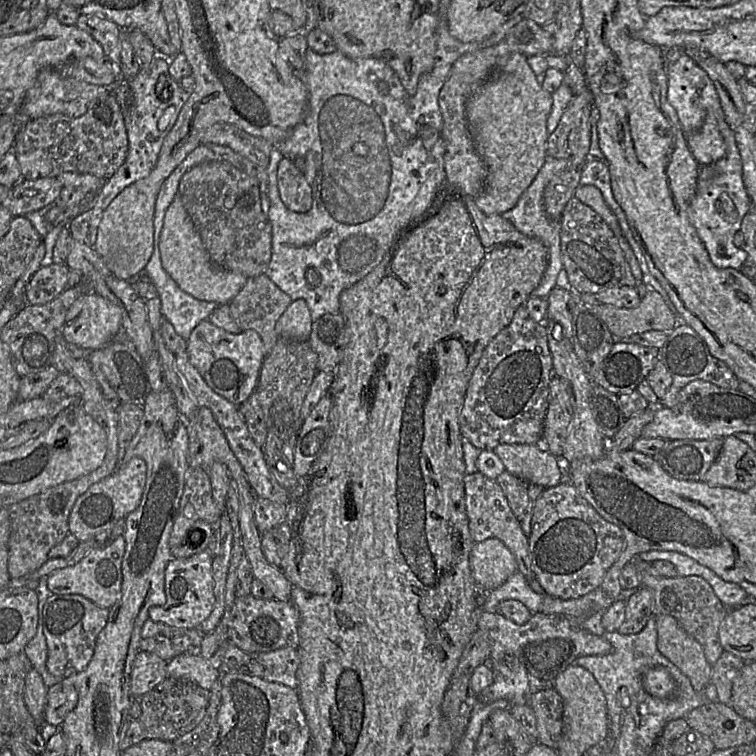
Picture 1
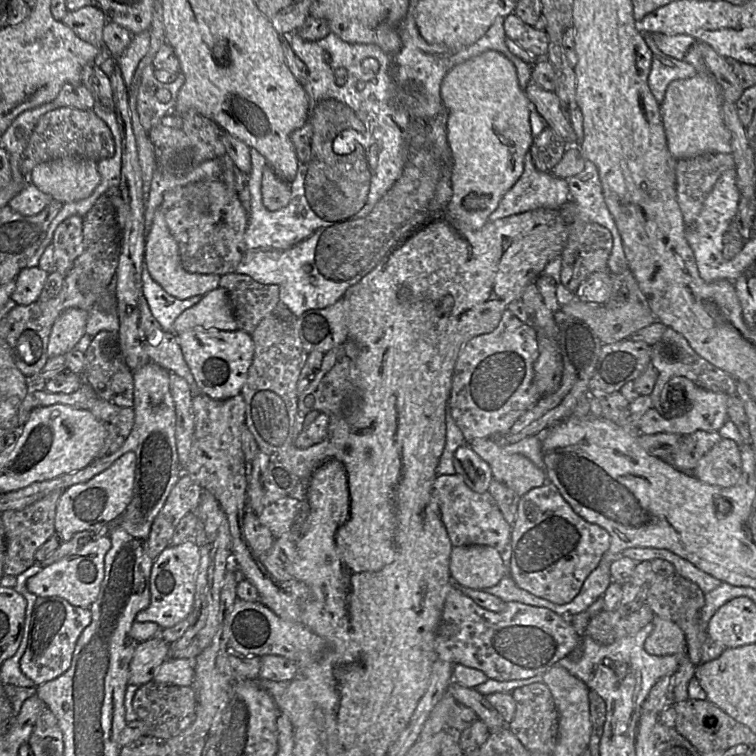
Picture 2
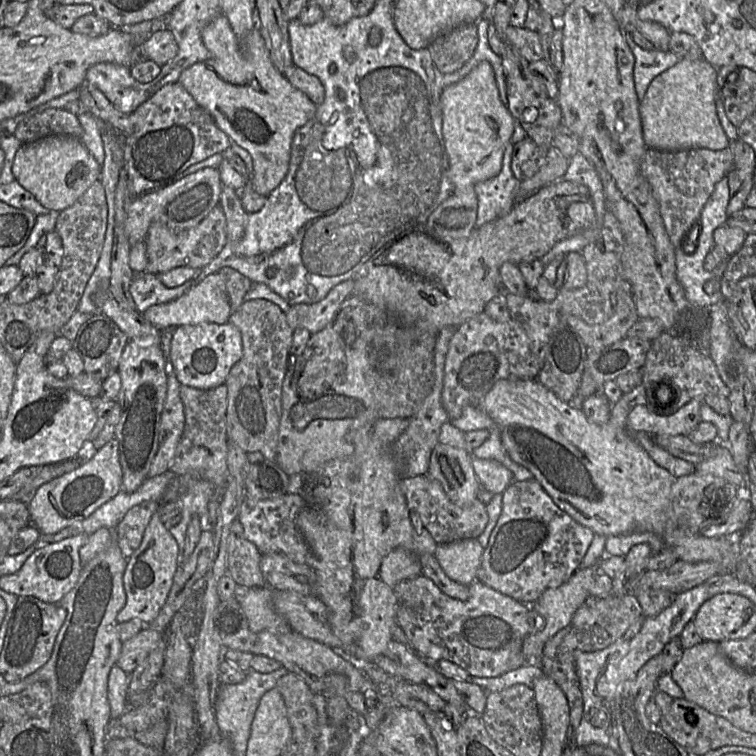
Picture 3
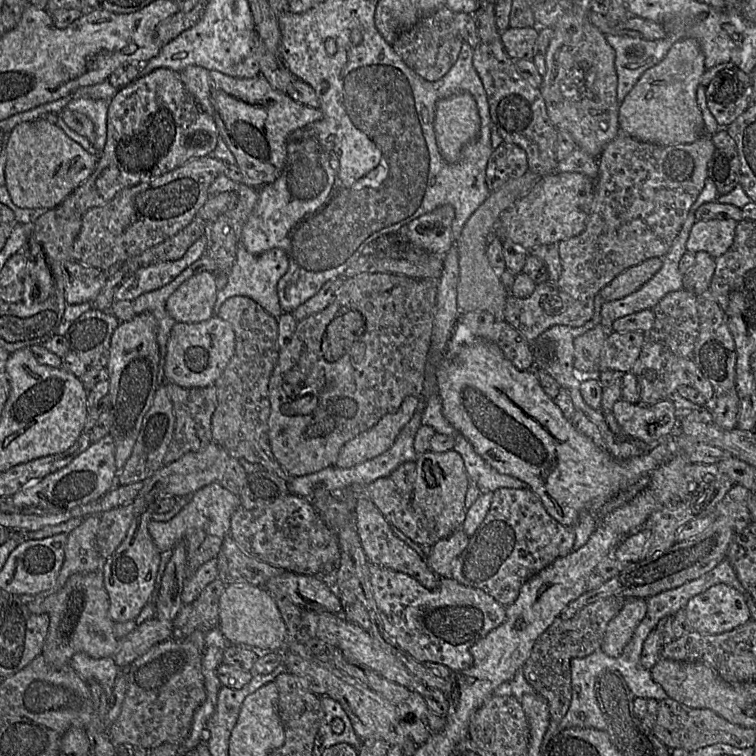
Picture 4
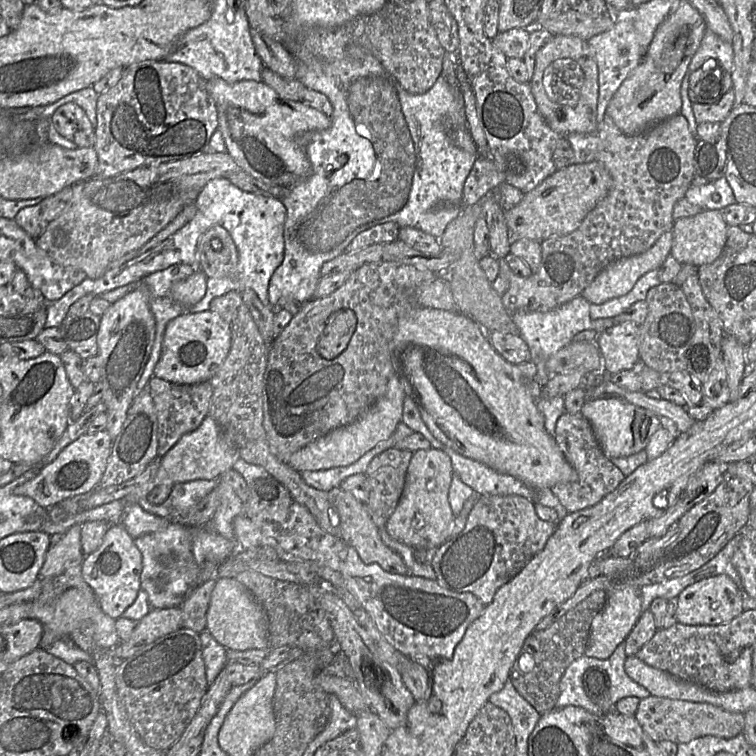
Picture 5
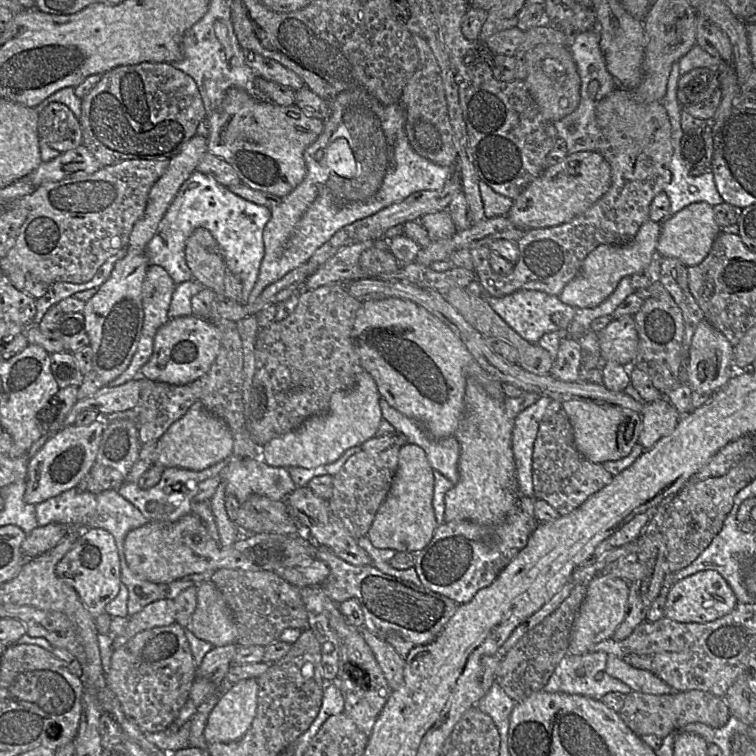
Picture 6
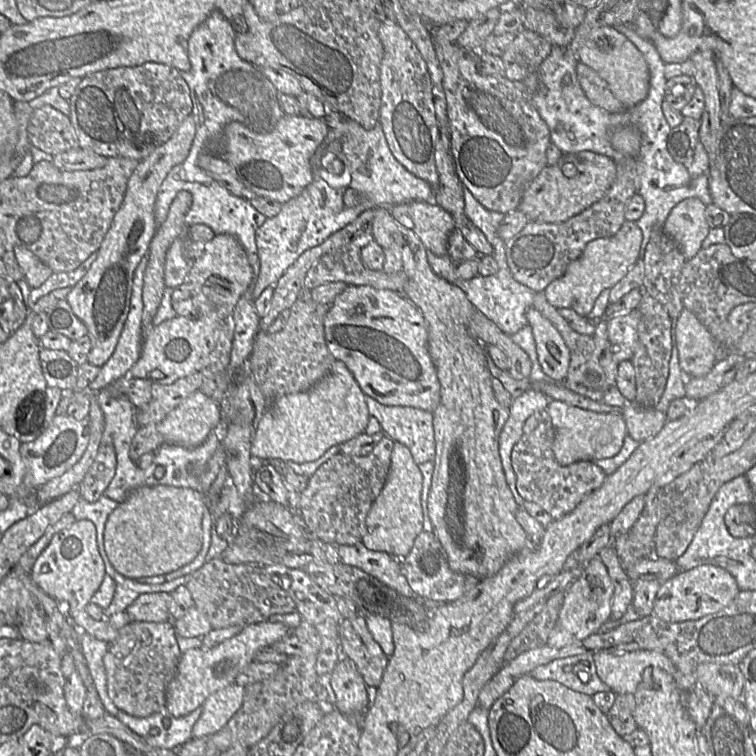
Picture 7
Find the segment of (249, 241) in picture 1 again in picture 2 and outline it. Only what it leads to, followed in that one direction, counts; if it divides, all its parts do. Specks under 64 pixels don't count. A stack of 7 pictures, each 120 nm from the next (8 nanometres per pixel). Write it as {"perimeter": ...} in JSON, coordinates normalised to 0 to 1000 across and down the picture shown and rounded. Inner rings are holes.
{"perimeter":[[[288,237],[267,238],[218,255],[212,276],[218,280],[221,299],[237,328],[239,349],[247,358],[296,364],[312,360],[324,333],[324,306],[329,280],[313,255]]]}

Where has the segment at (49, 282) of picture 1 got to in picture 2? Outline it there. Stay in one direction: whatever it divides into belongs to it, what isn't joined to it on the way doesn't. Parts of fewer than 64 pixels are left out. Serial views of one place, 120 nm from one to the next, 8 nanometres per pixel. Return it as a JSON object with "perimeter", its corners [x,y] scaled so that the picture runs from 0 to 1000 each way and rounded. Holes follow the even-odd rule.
{"perimeter":[[[50,352],[30,354],[20,368],[21,380],[13,396],[29,403],[49,399],[63,364]]]}

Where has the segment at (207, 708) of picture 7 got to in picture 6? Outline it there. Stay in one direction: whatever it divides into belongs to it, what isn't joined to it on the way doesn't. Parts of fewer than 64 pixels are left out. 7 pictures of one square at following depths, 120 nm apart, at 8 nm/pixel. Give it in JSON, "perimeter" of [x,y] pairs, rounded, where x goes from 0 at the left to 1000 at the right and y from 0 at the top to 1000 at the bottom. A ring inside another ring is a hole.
{"perimeter":[[[340,898],[307,906],[291,919],[275,946],[270,975],[275,983],[316,979],[329,966],[340,940]]]}

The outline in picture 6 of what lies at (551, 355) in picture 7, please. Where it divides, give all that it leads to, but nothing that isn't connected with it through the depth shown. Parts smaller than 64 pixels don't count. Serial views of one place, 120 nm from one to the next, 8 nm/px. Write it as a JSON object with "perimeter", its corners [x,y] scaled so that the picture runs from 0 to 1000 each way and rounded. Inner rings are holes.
{"perimeter":[[[755,446],[741,451],[728,497],[745,505],[763,505],[770,478],[770,460]]]}

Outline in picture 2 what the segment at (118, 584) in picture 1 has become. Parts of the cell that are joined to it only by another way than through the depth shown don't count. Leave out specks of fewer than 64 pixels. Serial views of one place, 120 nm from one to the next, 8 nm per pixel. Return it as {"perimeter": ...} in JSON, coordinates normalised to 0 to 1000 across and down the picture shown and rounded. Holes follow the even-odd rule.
{"perimeter":[[[135,709],[111,721],[101,733],[83,738],[34,769],[36,780],[50,790],[75,788],[101,803],[118,806],[131,787],[139,759],[139,735],[147,725],[144,709]]]}

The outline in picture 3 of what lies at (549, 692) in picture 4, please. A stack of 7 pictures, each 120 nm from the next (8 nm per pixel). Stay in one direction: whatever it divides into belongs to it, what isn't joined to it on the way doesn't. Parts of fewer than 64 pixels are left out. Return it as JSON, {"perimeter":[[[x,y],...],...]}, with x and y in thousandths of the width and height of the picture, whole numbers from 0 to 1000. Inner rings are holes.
{"perimeter":[[[837,784],[823,788],[807,787],[799,792],[782,792],[759,811],[749,829],[722,849],[712,878],[718,893],[731,898],[750,922],[754,938],[751,963],[754,988],[751,989],[761,987],[759,968],[769,955],[772,940],[771,919],[761,881],[761,861],[786,862],[804,856],[821,845],[831,831],[849,813],[849,804]]]}

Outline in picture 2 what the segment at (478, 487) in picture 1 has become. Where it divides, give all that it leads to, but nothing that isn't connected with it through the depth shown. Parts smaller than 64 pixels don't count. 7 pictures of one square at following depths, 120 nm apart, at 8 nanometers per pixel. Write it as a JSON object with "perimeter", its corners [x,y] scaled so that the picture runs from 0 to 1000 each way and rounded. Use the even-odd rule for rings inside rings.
{"perimeter":[[[579,628],[573,639],[571,656],[581,668],[583,688],[599,724],[643,721],[664,730],[673,721],[677,694],[668,688],[646,649],[626,649],[608,628]]]}

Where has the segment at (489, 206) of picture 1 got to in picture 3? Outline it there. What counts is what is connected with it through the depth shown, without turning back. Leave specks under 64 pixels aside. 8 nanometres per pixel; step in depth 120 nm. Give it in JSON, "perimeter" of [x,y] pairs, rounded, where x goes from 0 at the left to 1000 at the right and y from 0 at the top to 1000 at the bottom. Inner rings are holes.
{"perimeter":[[[644,81],[634,83],[607,108],[590,115],[582,132],[587,200],[601,253],[571,280],[554,306],[582,320],[599,320],[628,303],[632,263],[627,247],[663,228],[667,201],[677,189],[681,160],[661,128],[652,90]]]}

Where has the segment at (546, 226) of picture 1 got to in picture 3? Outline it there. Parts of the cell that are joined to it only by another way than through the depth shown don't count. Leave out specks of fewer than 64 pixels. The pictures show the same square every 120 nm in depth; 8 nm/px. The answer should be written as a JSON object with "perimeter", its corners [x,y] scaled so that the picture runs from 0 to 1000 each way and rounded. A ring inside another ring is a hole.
{"perimeter":[[[675,189],[665,209],[663,228],[646,238],[628,245],[632,263],[632,279],[628,302],[656,291],[677,278],[683,266],[683,249],[688,238],[683,237],[676,225],[677,189]]]}

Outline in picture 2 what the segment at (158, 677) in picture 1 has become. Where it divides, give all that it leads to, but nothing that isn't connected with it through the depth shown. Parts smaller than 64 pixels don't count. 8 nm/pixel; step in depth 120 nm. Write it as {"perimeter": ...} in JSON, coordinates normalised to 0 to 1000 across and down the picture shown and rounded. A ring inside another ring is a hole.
{"perimeter":[[[212,843],[181,851],[171,880],[171,905],[185,909],[202,901],[208,884],[222,870],[224,851]]]}

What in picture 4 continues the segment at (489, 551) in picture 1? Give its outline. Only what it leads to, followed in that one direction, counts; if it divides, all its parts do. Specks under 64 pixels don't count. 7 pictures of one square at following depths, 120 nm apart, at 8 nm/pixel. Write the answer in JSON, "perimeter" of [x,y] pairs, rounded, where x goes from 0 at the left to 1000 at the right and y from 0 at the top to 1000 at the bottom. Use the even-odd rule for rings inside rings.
{"perimeter":[[[611,698],[603,700],[591,712],[571,721],[563,738],[566,747],[582,763],[597,765],[598,746],[619,718],[620,709]]]}

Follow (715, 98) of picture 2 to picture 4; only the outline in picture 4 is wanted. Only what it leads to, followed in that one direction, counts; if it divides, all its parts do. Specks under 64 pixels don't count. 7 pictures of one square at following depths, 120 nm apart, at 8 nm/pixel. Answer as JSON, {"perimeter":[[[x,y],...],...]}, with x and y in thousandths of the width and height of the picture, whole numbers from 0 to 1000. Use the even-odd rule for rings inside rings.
{"perimeter":[[[910,49],[896,53],[870,85],[849,98],[820,135],[817,159],[821,173],[845,187],[872,193],[919,188],[933,177],[921,122],[934,93],[926,57]]]}

